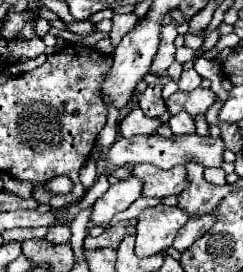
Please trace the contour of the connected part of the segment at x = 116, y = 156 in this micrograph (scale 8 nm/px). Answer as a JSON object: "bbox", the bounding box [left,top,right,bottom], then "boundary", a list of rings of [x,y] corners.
{"bbox":[93,134,223,170],"boundary":[[[153,134],[153,136],[133,136],[133,138],[119,138],[111,148],[109,152],[101,152],[99,150],[93,150],[93,160],[101,160],[101,158],[107,158],[111,166],[125,166],[125,164],[153,164],[161,170],[169,170],[177,164],[183,164],[185,160],[195,160],[195,162],[201,162],[205,166],[219,166],[223,162],[223,140],[221,138],[211,138],[211,136],[197,136],[197,134],[191,134],[191,136],[177,136],[173,140],[169,138],[163,138],[159,134]]]}

